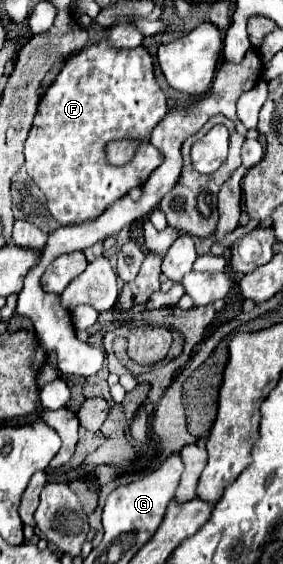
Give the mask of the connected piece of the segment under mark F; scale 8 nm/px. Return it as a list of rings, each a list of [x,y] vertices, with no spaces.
[[[103,36],[99,42],[71,56],[65,68],[59,72],[57,80],[49,86],[49,90],[41,98],[33,120],[33,128],[25,142],[27,174],[47,196],[47,204],[53,218],[63,226],[95,220],[115,200],[123,198],[131,188],[137,186],[141,188],[147,182],[149,174],[163,162],[161,150],[157,150],[149,140],[145,140],[139,146],[137,156],[129,164],[117,168],[105,160],[105,144],[109,140],[117,140],[125,136],[145,138],[149,136],[153,126],[163,120],[165,114],[167,114],[167,98],[153,76],[153,62],[145,46],[119,50],[109,44],[107,36]]]

